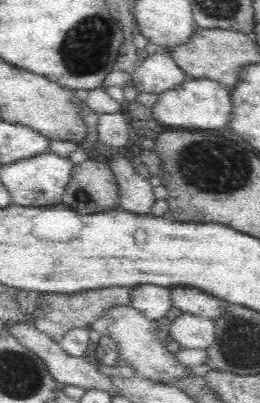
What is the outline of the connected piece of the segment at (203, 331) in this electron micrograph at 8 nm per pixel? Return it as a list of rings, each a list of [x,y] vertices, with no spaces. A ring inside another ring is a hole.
[[[183,313],[171,324],[171,334],[177,340],[176,346],[207,351],[214,343],[215,326],[212,321]]]

